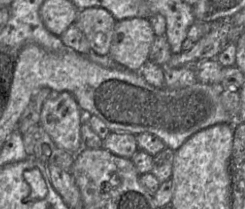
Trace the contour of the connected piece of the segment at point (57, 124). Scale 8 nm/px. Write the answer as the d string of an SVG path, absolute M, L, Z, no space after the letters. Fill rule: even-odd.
M63 91L43 104L40 125L61 149L76 156L83 149L81 125L85 114L74 96Z

